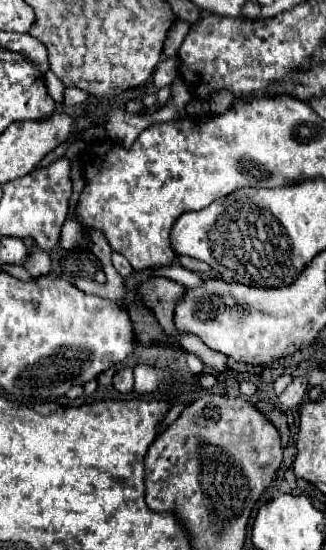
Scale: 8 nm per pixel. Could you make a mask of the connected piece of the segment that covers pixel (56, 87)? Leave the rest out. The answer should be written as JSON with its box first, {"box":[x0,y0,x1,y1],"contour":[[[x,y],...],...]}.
{"box":[44,72,64,104],"contour":[[[46,72],[44,74],[44,78],[46,78],[46,88],[48,88],[48,92],[50,92],[50,96],[54,98],[54,102],[58,104],[58,102],[62,102],[62,94],[64,94],[64,84],[52,74],[52,72]]]}

